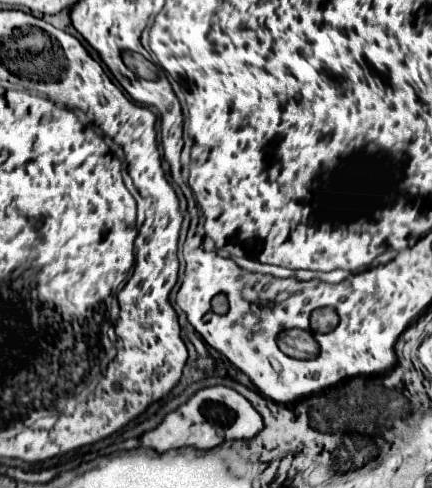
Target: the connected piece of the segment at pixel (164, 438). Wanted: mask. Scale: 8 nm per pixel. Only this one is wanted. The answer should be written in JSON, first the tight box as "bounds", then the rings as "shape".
{"bounds":[121,386,263,452],"shape":[[[209,386],[195,392],[177,410],[169,412],[155,430],[145,432],[141,438],[121,442],[121,448],[129,450],[137,446],[147,446],[157,452],[167,452],[173,448],[193,446],[193,448],[209,450],[223,444],[225,440],[249,440],[261,430],[263,430],[263,418],[245,396],[241,396],[237,390],[227,386]]]}

